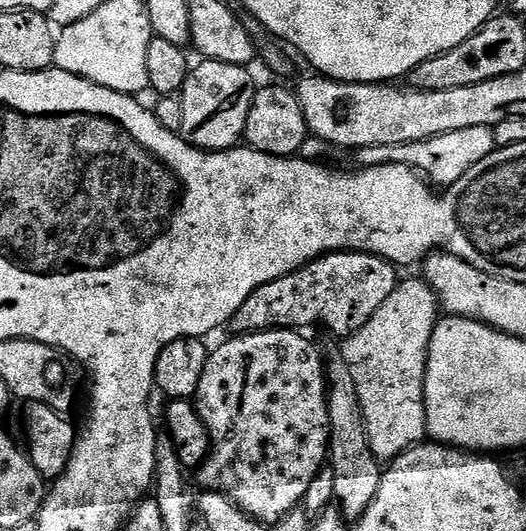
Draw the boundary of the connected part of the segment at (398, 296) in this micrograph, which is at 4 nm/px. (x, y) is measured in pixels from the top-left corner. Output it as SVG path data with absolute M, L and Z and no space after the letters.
M424 277L398 281L395 292L383 300L379 312L353 334L344 339L345 347L339 350L349 366L351 377L359 388L359 404L363 408L367 436L371 452L378 462L388 464L413 446L426 441L425 433L425 369L429 359L429 345L433 330L439 321L439 303L435 292L426 284Z

